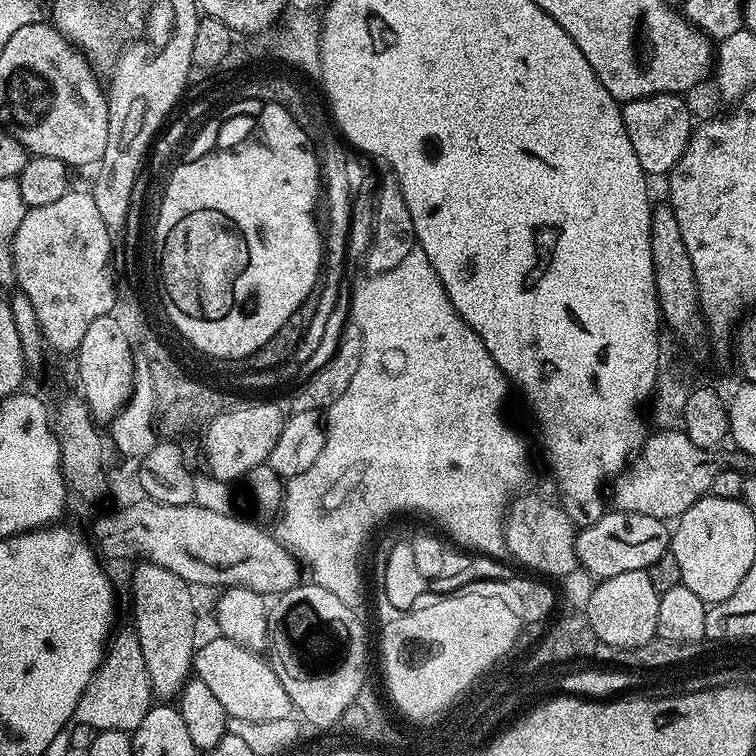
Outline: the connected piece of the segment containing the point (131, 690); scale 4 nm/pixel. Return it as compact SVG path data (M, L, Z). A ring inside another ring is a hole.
M119 629L111 637L103 662L79 699L75 708L75 721L90 726L96 732L116 729L130 734L142 724L153 704L154 697L149 675L145 672L141 642L133 629Z

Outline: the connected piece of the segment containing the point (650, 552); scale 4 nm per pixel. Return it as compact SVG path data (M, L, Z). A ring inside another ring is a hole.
M605 511L594 526L586 526L576 533L576 558L581 569L593 578L605 580L626 570L648 570L659 562L670 548L670 528L665 521L646 514Z

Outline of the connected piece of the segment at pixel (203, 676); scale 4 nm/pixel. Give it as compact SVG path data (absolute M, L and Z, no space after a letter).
M219 634L213 636L213 640L208 640L205 644L203 641L197 647L194 676L195 679L206 682L211 693L228 711L229 717L255 724L276 724L289 719L294 712L290 694L286 694L271 663L261 653L238 646L225 636Z

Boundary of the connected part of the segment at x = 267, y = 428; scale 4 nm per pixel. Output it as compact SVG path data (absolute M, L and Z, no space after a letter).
M244 404L241 408L232 406L218 413L202 428L207 471L219 480L243 481L249 472L267 461L274 442L278 442L278 434L282 434L285 419L286 412L276 404Z

